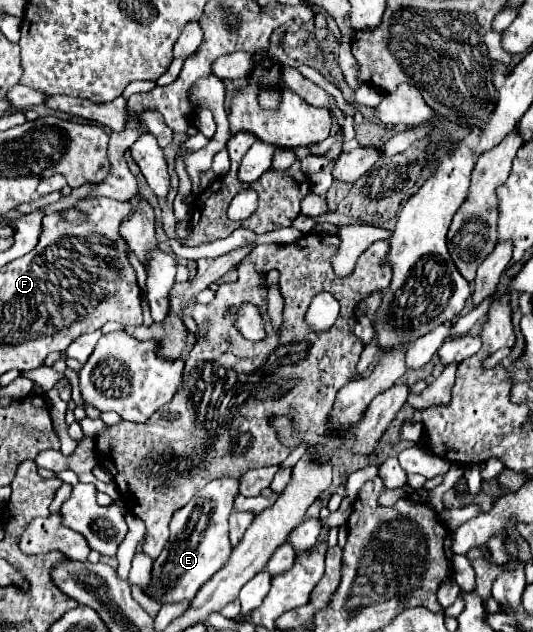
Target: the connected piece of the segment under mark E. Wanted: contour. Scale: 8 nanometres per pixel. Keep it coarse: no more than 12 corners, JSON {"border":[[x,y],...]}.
{"border":[[237,479],[173,515],[145,593],[191,601],[229,559]]}

